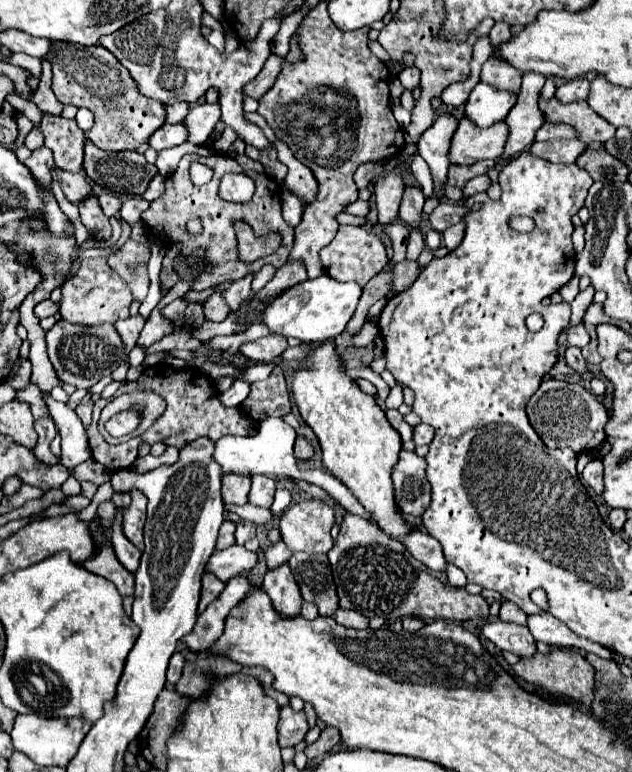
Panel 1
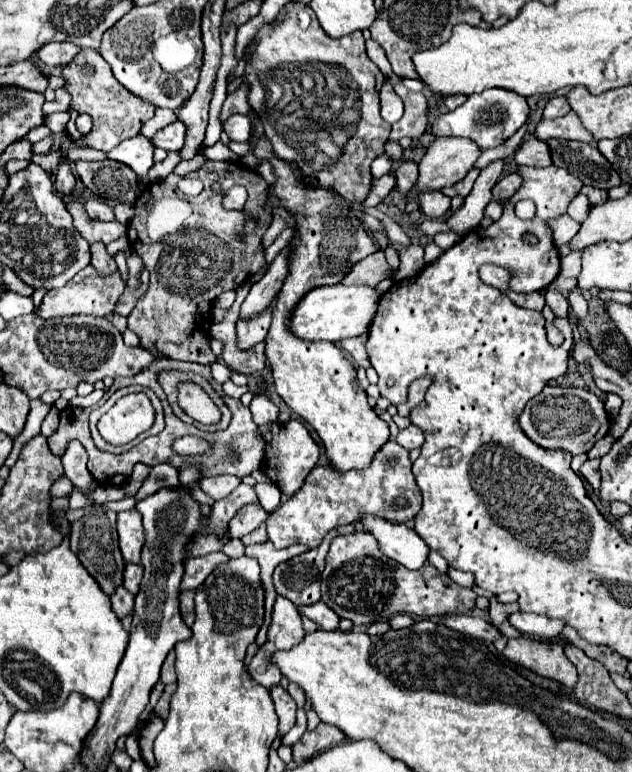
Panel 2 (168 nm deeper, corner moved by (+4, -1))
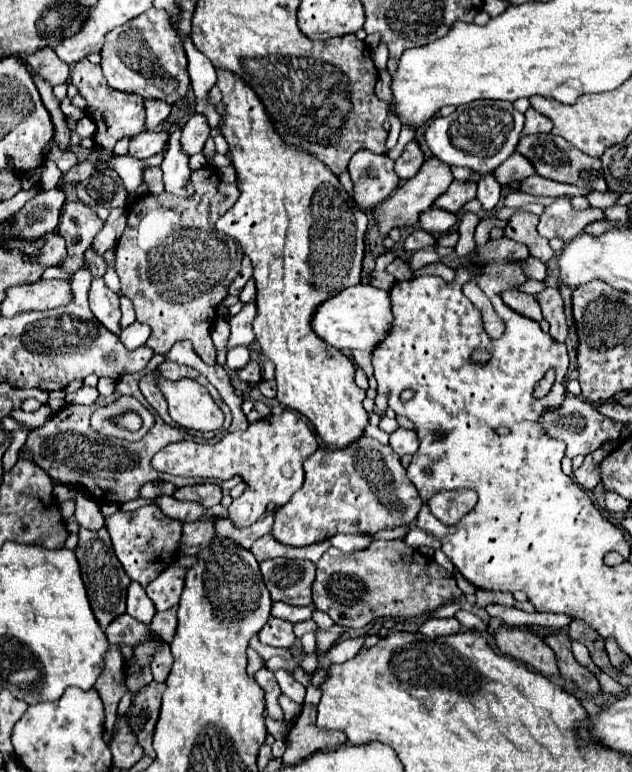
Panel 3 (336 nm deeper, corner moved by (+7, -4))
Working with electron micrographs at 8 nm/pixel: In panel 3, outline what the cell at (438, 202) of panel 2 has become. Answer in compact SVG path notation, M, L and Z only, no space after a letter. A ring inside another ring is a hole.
M429 207L427 211L421 213L419 217L419 227L425 229L427 233L445 233L455 225L457 217L445 209L439 207Z

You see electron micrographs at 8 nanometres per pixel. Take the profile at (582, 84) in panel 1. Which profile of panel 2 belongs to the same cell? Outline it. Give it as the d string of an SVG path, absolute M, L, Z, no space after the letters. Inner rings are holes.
M564 96L552 98L552 100L546 104L546 108L544 108L544 112L542 112L542 118L558 118L558 116L568 114L568 112L570 112L570 106L568 106L568 102L564 102L564 100L566 100Z

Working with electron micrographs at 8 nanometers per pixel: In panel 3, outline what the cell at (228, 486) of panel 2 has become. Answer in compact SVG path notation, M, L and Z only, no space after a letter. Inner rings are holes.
M203 483L203 485L189 485L189 487L181 487L173 493L175 499L181 501L197 501L205 507L215 507L221 503L221 487L215 483Z

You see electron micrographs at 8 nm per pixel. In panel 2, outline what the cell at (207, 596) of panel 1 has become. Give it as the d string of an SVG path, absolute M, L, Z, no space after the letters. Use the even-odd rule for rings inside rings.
M194 590L180 594L180 616L184 618L184 624L190 628L194 622Z

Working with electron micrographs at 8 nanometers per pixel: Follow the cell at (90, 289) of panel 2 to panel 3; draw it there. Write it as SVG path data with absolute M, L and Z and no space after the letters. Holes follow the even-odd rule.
M51 279L35 281L31 285L13 287L7 293L7 299L1 303L3 317L15 317L25 311L47 311L55 307L69 305L73 301L71 279Z

